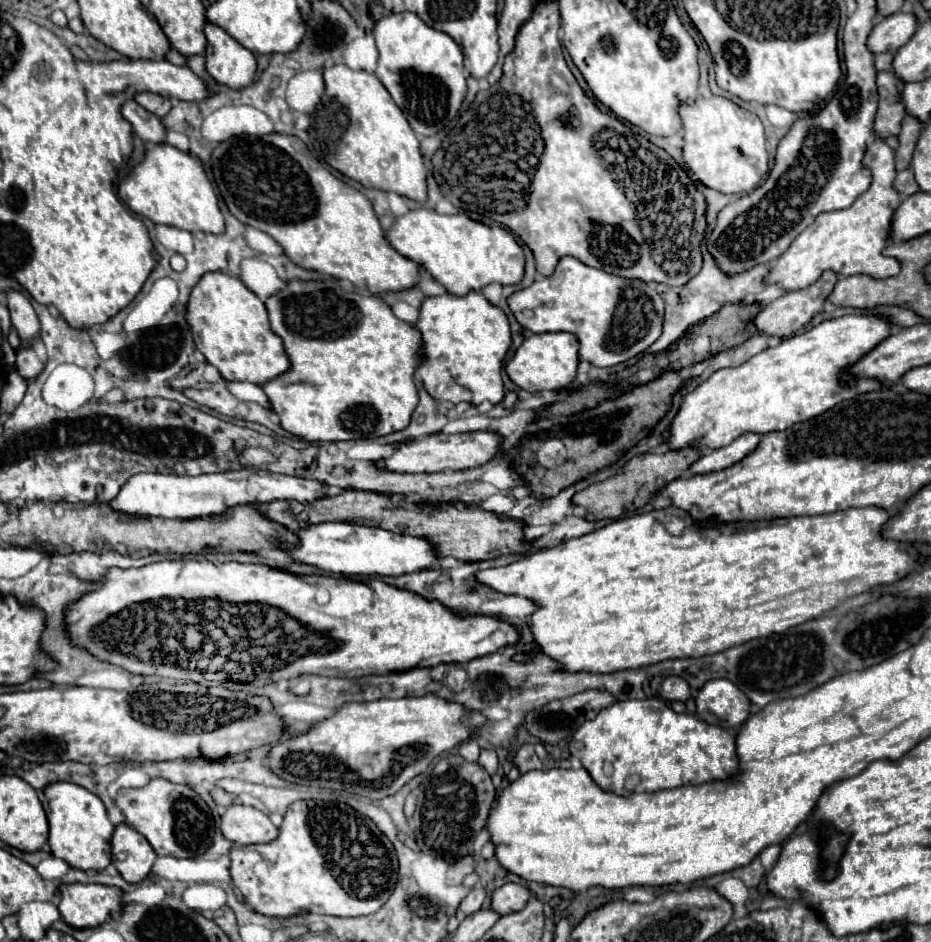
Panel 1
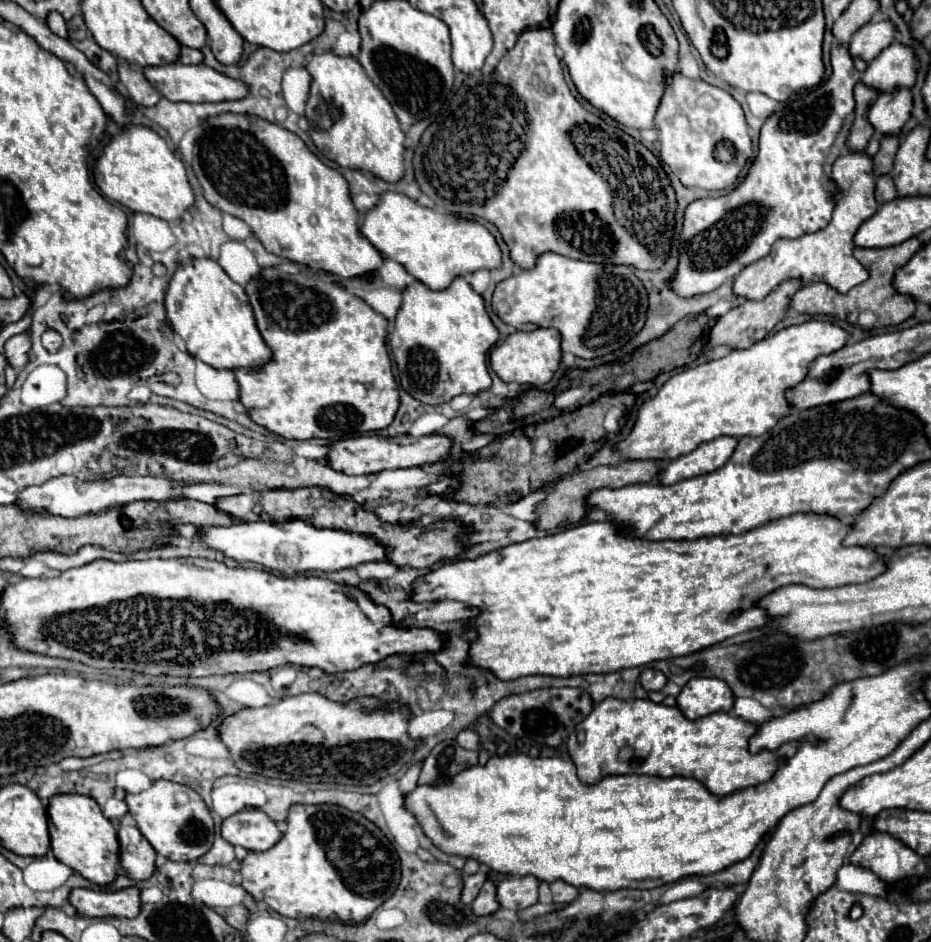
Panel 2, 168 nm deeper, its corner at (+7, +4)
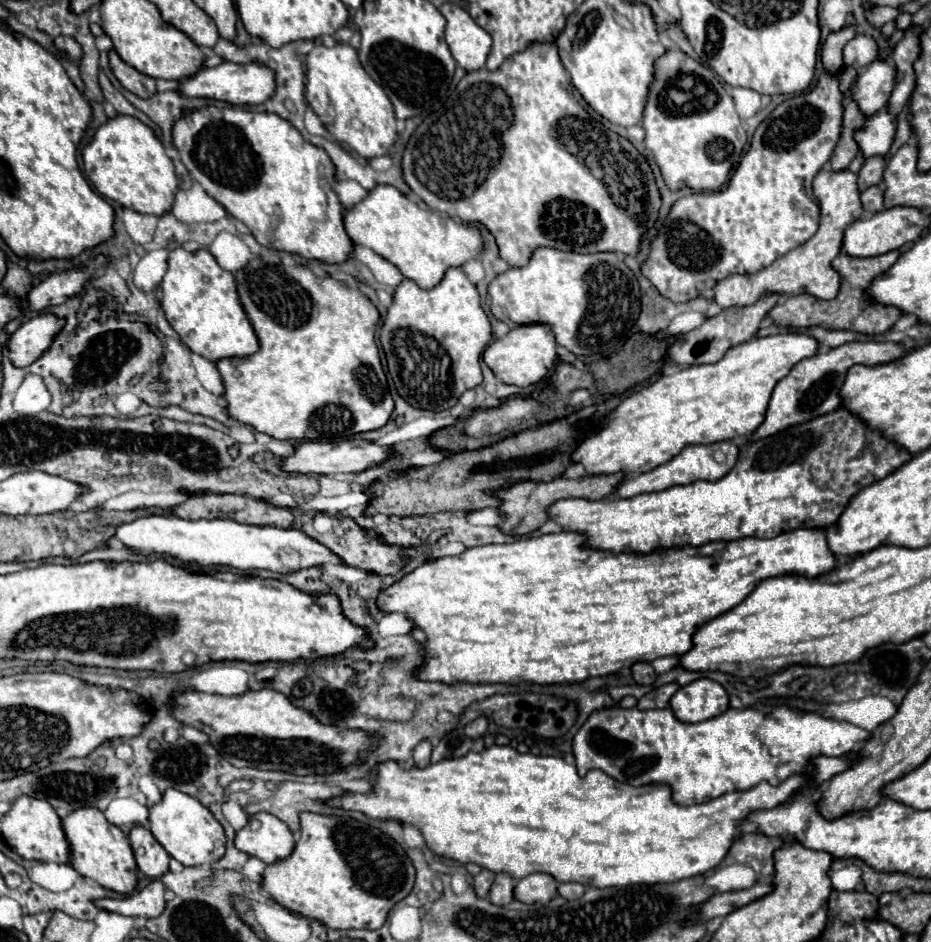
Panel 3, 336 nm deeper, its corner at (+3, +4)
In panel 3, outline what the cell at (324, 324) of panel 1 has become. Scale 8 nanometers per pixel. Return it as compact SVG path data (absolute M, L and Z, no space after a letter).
M252 259L236 275L236 285L240 301L260 339L260 351L250 357L220 359L216 363L226 385L224 399L228 401L230 417L274 439L288 441L340 441L388 423L394 411L394 399L388 391L376 347L380 313L358 289L350 289L330 277L316 277L302 265L266 265L262 259Z

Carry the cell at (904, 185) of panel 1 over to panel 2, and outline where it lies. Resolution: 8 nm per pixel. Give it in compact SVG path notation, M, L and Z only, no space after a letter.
M880 175L876 179L876 189L874 189L874 195L876 195L876 201L878 205L884 205L892 199L896 199L896 189L894 189L894 181L890 175Z

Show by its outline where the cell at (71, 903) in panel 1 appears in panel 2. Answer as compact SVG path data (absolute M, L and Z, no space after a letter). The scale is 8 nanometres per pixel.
M138 887L122 891L74 889L70 893L70 903L84 917L136 917L142 905Z

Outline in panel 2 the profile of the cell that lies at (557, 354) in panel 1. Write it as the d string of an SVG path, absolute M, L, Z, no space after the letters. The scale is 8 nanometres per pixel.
M534 329L534 331L516 331L504 339L502 345L492 347L490 367L502 381L514 381L518 385L544 385L548 383L560 363L560 333L556 329Z

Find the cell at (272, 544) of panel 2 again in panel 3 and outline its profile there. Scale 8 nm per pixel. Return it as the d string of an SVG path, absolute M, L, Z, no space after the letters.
M140 517L132 523L124 523L116 531L126 547L136 553L168 553L182 563L198 565L226 565L234 569L270 569L276 573L294 573L300 569L318 567L324 563L342 563L326 545L308 537L300 529L278 529L266 525L244 525L228 519L180 519L180 517Z

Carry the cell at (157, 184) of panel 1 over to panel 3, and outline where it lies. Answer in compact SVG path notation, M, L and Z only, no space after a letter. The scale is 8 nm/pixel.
M118 115L108 119L82 151L84 171L94 183L96 191L106 199L120 203L146 215L164 215L174 205L174 195L180 187L172 159L166 155L164 145L154 131L136 117Z

